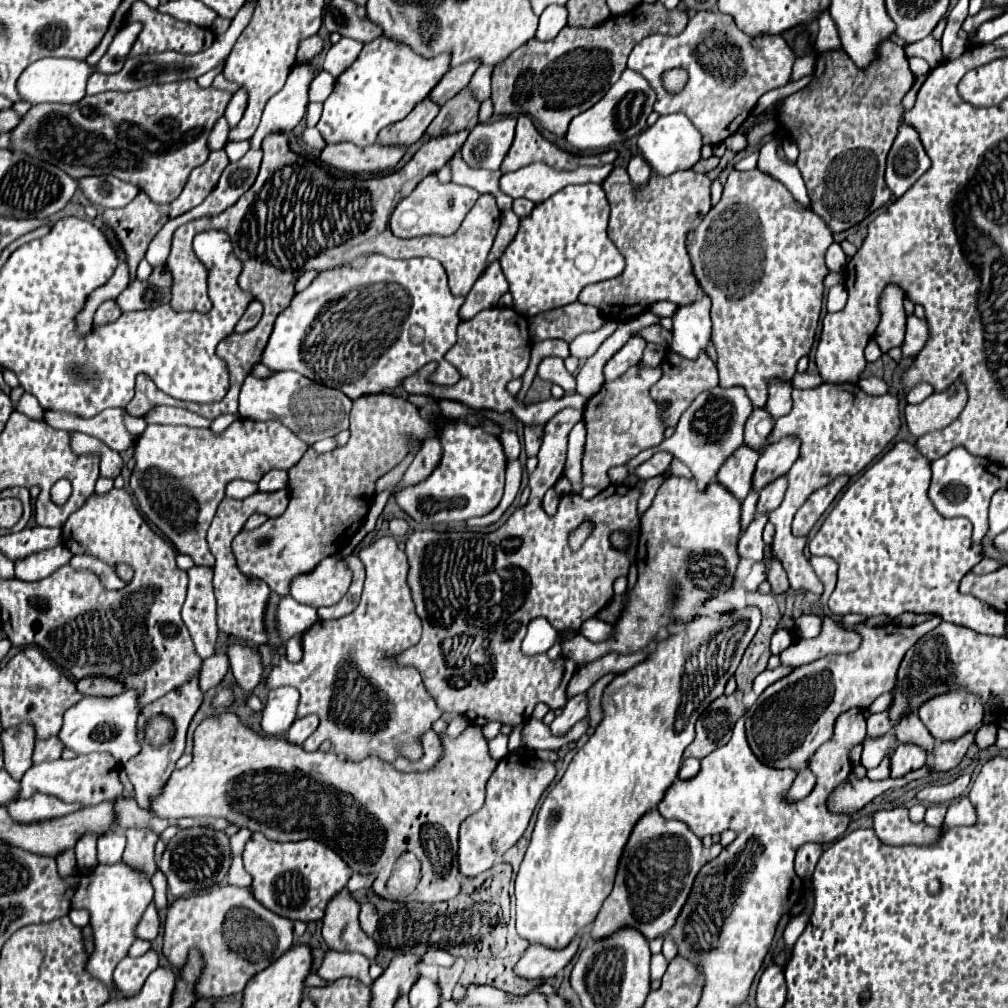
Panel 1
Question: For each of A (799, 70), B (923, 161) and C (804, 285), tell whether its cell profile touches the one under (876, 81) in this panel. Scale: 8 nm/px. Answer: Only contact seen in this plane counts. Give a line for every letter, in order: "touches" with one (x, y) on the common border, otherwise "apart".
A: touches (813, 60)
B: touches (887, 156)
C: touches (822, 220)

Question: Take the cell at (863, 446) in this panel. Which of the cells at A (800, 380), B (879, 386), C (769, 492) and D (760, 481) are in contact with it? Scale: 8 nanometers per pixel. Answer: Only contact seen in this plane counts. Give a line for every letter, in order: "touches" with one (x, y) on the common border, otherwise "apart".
A: touches (809, 387)
B: touches (870, 394)
C: touches (782, 497)
D: touches (798, 453)

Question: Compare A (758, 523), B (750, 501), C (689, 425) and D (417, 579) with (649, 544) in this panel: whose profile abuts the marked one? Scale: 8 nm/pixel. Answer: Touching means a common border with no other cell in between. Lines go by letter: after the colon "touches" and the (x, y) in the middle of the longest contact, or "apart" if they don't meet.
A: touches (737, 546)
B: touches (740, 517)
C: touches (705, 486)
D: touches (637, 540)

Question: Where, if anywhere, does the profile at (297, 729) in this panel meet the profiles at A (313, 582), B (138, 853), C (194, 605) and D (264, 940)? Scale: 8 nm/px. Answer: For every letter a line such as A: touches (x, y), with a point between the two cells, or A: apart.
A: apart
B: apart
C: apart
D: apart

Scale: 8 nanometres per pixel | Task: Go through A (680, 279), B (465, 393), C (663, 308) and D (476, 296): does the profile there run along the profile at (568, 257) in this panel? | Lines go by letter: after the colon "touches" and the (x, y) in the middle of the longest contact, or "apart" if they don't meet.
A: touches (612, 242)
B: touches (516, 311)
C: apart
D: touches (504, 274)

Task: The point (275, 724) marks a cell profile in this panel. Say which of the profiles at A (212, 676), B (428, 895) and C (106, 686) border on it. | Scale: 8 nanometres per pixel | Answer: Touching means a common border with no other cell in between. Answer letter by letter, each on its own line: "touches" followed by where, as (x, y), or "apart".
A: apart
B: touches (272, 735)
C: apart

